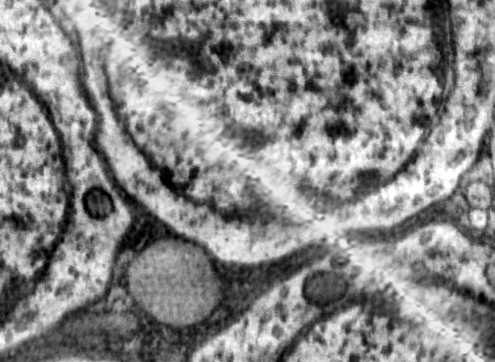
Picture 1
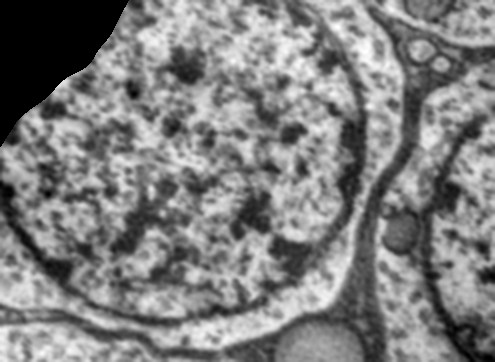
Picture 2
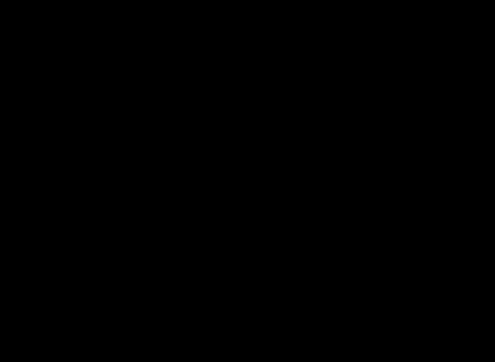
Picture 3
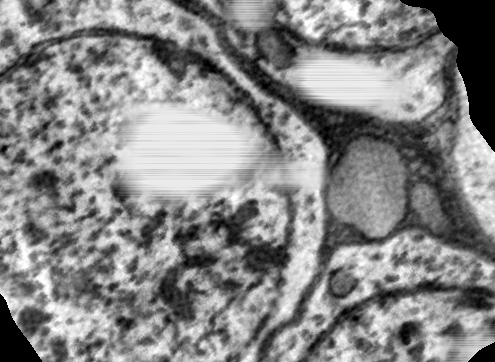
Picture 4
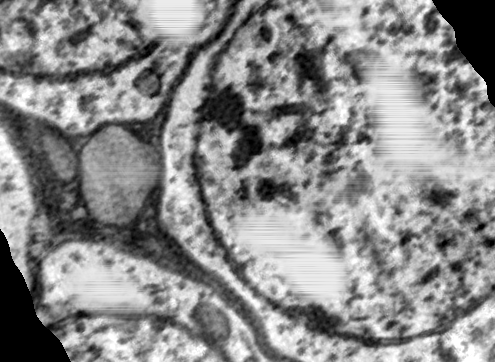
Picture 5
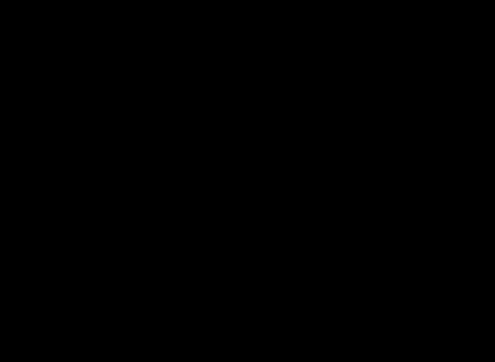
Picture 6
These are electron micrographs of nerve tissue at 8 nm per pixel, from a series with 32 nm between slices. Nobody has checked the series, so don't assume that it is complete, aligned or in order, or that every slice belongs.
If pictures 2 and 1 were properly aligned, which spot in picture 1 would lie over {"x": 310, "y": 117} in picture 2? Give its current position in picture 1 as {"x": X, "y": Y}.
{"x": 363, "y": 135}

